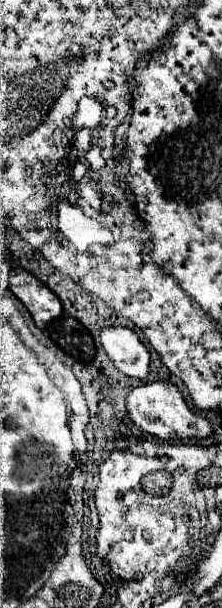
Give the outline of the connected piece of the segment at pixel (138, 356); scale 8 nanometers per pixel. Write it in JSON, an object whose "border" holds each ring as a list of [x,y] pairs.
{"border":[[[107,326],[101,330],[101,346],[113,364],[127,376],[143,380],[149,374],[149,350],[137,334],[125,326]]]}

